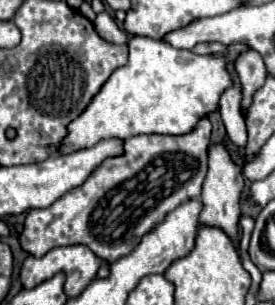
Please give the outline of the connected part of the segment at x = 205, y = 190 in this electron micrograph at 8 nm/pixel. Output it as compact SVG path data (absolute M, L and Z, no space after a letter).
M216 142L208 150L208 174L202 186L200 202L202 202L202 212L200 212L200 224L206 226L218 226L222 228L230 238L238 236L238 220L240 220L240 198L244 190L244 176L242 168L232 160L228 146L224 142Z

